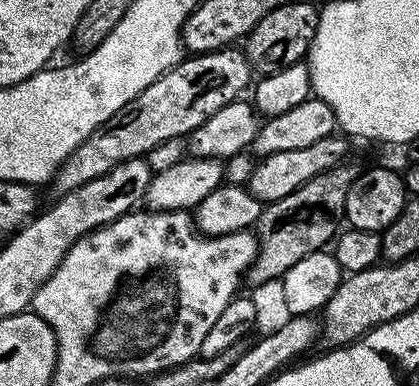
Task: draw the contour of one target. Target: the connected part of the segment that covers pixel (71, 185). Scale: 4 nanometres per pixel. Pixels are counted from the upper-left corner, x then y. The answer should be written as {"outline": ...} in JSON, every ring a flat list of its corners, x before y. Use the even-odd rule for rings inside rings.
{"outline":[[238,47,222,48,220,52,204,52,191,54,180,60,177,66,173,66,153,86,141,90,133,102,121,106,109,122,105,122,55,172,53,185,56,193,62,194,77,190,85,182,93,178,101,178,101,174,109,174,113,166,117,166,126,160,132,160,138,156,146,157,153,146,161,142,169,142,169,138,184,138,191,135,205,118,217,114,221,106,240,99,243,92,248,91,253,80,253,69,247,60,246,51]]}

